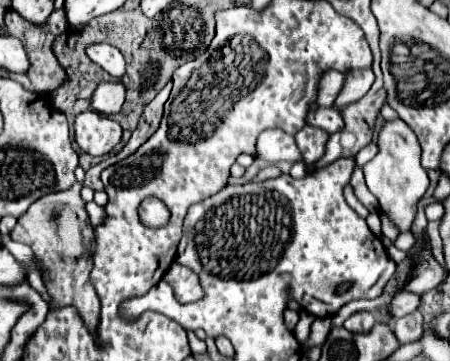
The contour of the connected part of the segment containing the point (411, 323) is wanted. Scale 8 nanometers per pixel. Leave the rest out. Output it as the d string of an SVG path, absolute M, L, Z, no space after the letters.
M413 311L413 313L397 319L395 327L393 327L393 333L395 333L395 337L401 345L419 341L421 335L423 335L423 317L421 317L421 313Z

